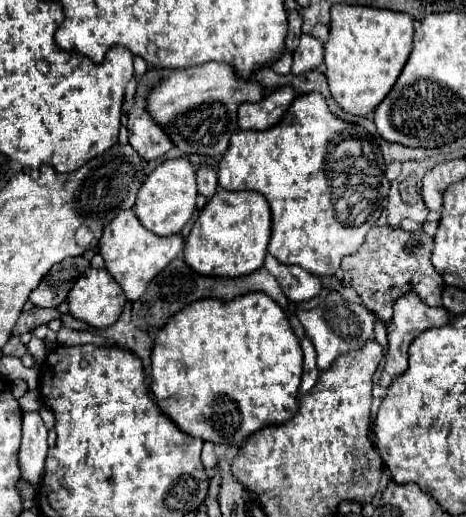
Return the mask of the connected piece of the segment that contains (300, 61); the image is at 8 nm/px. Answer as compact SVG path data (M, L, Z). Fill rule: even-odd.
M301 34L301 42L293 52L293 74L305 74L317 70L323 64L323 42L309 34Z

